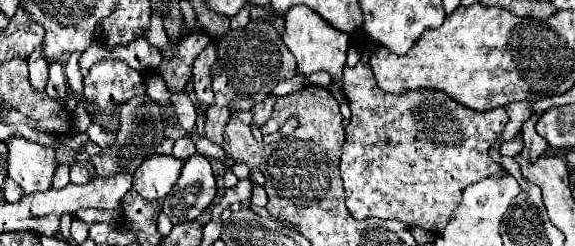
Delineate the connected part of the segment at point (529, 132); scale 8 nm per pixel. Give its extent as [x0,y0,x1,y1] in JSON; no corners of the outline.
[520,113,548,161]

